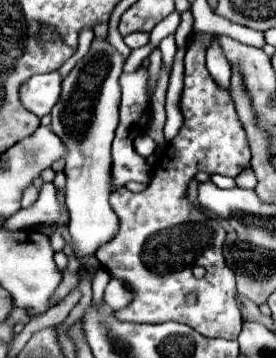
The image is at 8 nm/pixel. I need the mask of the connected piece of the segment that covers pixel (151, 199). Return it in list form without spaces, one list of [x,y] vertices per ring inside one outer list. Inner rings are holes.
[[[195,35],[193,37],[193,41],[187,45],[187,55],[185,55],[185,87],[183,87],[183,95],[181,95],[181,113],[183,113],[183,117],[185,117],[185,121],[183,121],[183,127],[179,129],[179,133],[177,133],[177,137],[167,145],[167,151],[165,151],[165,155],[169,157],[169,159],[161,159],[160,163],[155,167],[154,174],[151,179],[151,183],[149,183],[149,187],[145,189],[145,191],[141,191],[141,193],[129,193],[125,187],[121,187],[121,189],[117,189],[117,191],[113,191],[111,193],[111,197],[109,197],[109,201],[111,201],[111,207],[113,207],[113,211],[115,211],[115,215],[119,217],[119,231],[117,231],[117,235],[109,241],[109,243],[105,243],[105,245],[101,245],[99,247],[99,251],[95,253],[95,257],[99,259],[99,263],[115,277],[115,279],[119,279],[119,281],[123,281],[127,287],[131,287],[131,291],[135,293],[135,299],[131,301],[131,305],[129,307],[125,307],[125,309],[121,309],[121,311],[117,311],[115,315],[117,315],[117,319],[121,319],[121,321],[131,321],[131,323],[165,323],[165,321],[177,321],[177,323],[185,323],[185,325],[189,325],[189,327],[193,327],[197,333],[201,333],[203,337],[223,337],[223,339],[237,339],[237,335],[239,335],[239,331],[241,331],[241,313],[239,313],[239,309],[237,309],[237,305],[235,305],[235,293],[237,293],[237,289],[235,289],[235,275],[233,275],[233,271],[225,265],[225,257],[223,257],[223,241],[225,241],[225,229],[215,221],[215,219],[211,219],[211,217],[207,217],[201,209],[197,209],[185,195],[187,195],[187,185],[189,185],[189,181],[199,173],[199,171],[203,171],[203,173],[209,173],[209,175],[215,175],[215,173],[219,173],[219,175],[227,175],[227,177],[237,177],[241,171],[245,171],[245,169],[249,169],[249,165],[251,165],[251,151],[249,151],[249,145],[247,145],[247,137],[245,137],[245,131],[243,131],[243,127],[241,127],[241,121],[239,121],[239,117],[237,117],[237,113],[235,113],[235,103],[233,103],[233,99],[231,99],[231,95],[229,95],[229,89],[223,89],[221,85],[217,85],[215,81],[213,81],[213,77],[209,75],[209,71],[207,71],[207,67],[205,67],[205,45],[203,45],[203,39],[201,39],[201,35]],[[193,265],[201,265],[201,267],[205,267],[205,277],[201,277],[201,279],[195,279],[193,277],[193,273],[191,273],[191,269],[193,269]],[[189,295],[195,295],[197,297],[197,301],[195,301],[195,305],[189,305],[189,301],[187,301],[187,297]]]

